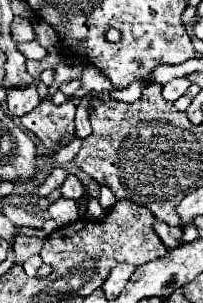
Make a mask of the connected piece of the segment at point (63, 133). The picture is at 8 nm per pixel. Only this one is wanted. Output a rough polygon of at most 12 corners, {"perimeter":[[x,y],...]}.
{"perimeter":[[43,100],[21,116],[55,154],[75,138],[75,106]]}

